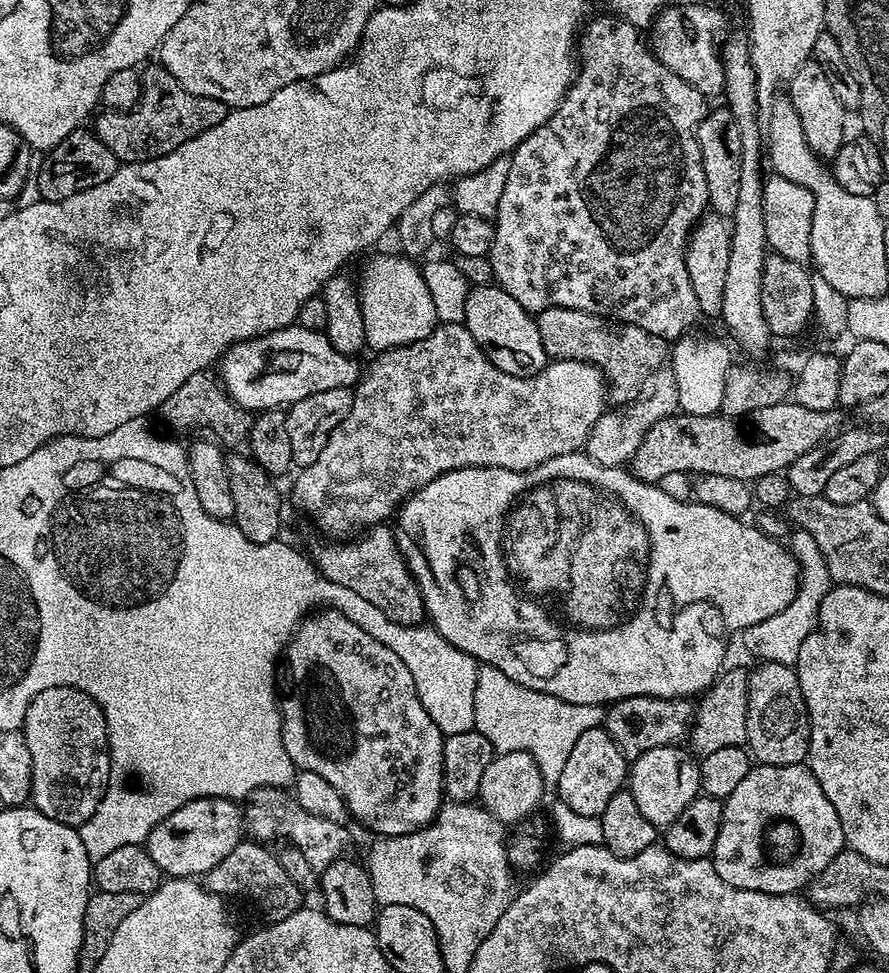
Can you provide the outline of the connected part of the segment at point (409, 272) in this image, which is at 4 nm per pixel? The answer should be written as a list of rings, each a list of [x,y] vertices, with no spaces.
[[[394,254],[369,255],[364,281],[361,279],[358,284],[360,309],[366,322],[366,346],[378,354],[428,338],[440,324],[421,267],[409,257]]]

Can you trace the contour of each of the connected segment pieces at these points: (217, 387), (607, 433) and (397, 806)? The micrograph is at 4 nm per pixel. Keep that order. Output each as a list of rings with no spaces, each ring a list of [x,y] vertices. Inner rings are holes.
[[[212,370],[190,374],[190,378],[186,378],[186,382],[182,382],[182,386],[178,386],[178,390],[174,390],[174,394],[166,398],[166,402],[162,402],[158,416],[161,416],[176,432],[200,434],[203,433],[200,432],[203,428],[209,428],[213,432],[209,433],[220,442],[225,442],[224,440],[247,441],[254,419],[252,412],[247,408],[238,407],[229,398],[224,385],[220,383],[219,375]]]
[[[671,370],[652,373],[650,388],[651,384],[652,393],[649,396],[641,395],[616,410],[620,412],[606,410],[598,418],[598,422],[594,422],[592,432],[583,446],[583,451],[594,462],[611,468],[625,467],[634,458],[638,446],[642,446],[642,438],[646,438],[646,430],[650,430],[650,426],[654,426],[654,422],[662,422],[662,418],[677,415],[680,407],[680,395]]]
[[[331,606],[323,610],[313,611],[301,620],[296,631],[292,634],[292,639],[288,641],[286,649],[286,660],[288,656],[288,672],[292,675],[292,680],[296,683],[296,689],[292,692],[292,697],[288,701],[283,701],[283,712],[280,718],[280,729],[282,730],[282,746],[286,746],[286,754],[296,763],[297,769],[302,772],[313,772],[321,778],[326,778],[338,794],[342,794],[344,803],[348,806],[349,817],[360,824],[365,824],[370,831],[376,832],[377,837],[381,836],[405,836],[411,832],[416,832],[420,828],[426,827],[431,820],[435,820],[445,803],[444,795],[444,767],[442,766],[442,754],[444,753],[444,733],[430,722],[430,714],[426,714],[426,709],[418,699],[418,690],[414,690],[414,678],[410,675],[410,670],[406,670],[406,662],[390,650],[390,646],[382,646],[378,638],[370,638],[362,626],[354,626],[346,614],[335,612]]]

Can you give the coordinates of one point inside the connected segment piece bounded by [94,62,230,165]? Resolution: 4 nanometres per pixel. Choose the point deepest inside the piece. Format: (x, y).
(167, 114)

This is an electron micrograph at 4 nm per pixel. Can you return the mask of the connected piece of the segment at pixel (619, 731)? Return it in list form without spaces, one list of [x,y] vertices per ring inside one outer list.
[[[631,696],[607,705],[602,727],[608,731],[610,738],[614,738],[624,756],[635,758],[658,746],[679,745],[691,729],[693,715],[694,704],[688,698],[667,700],[653,696]]]

